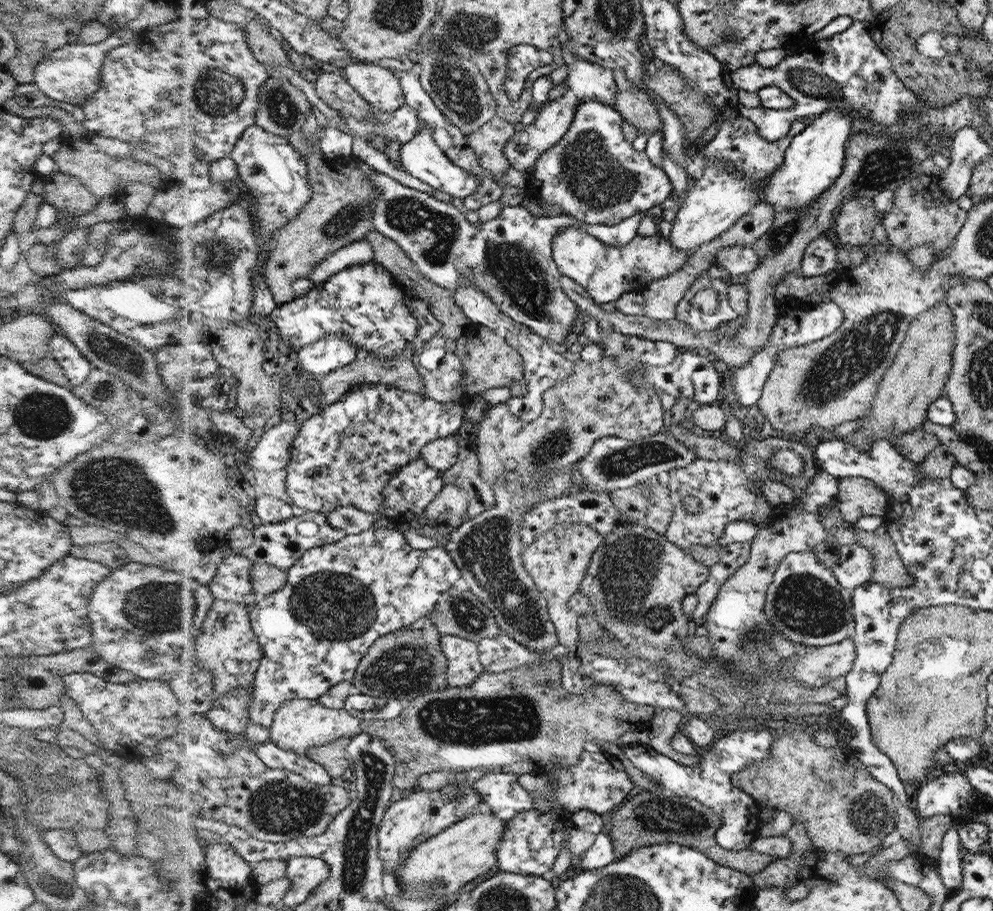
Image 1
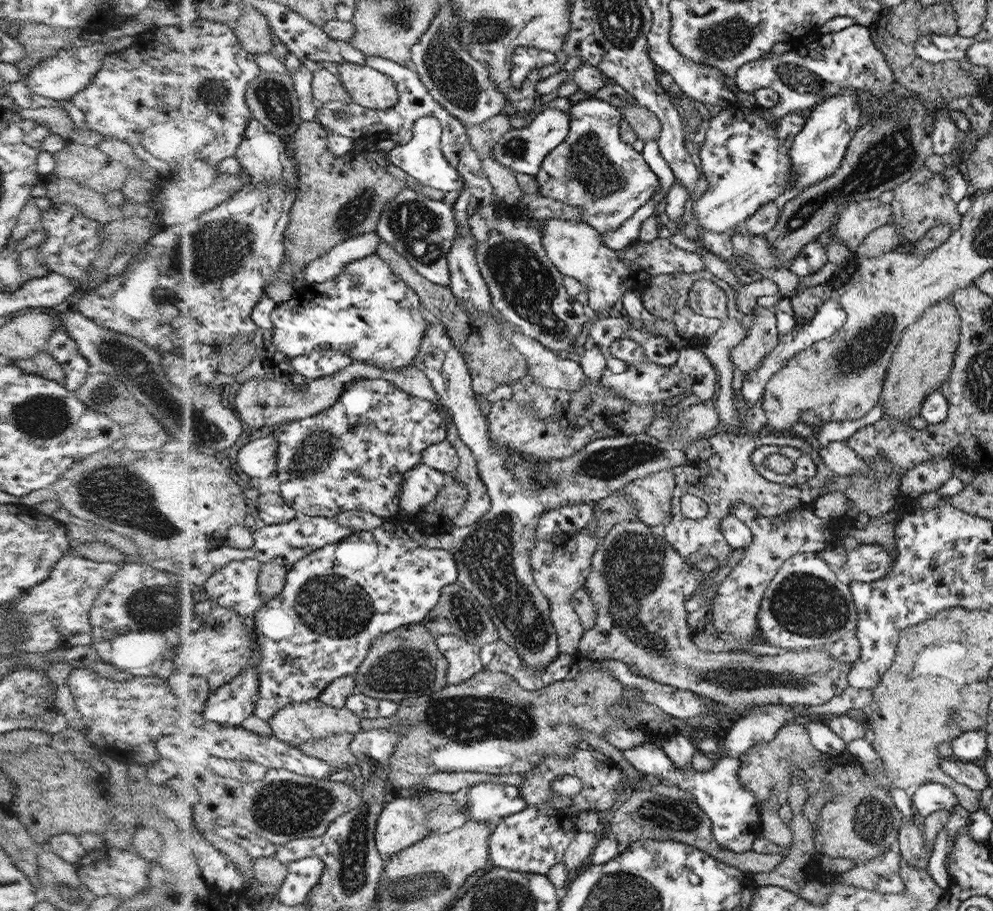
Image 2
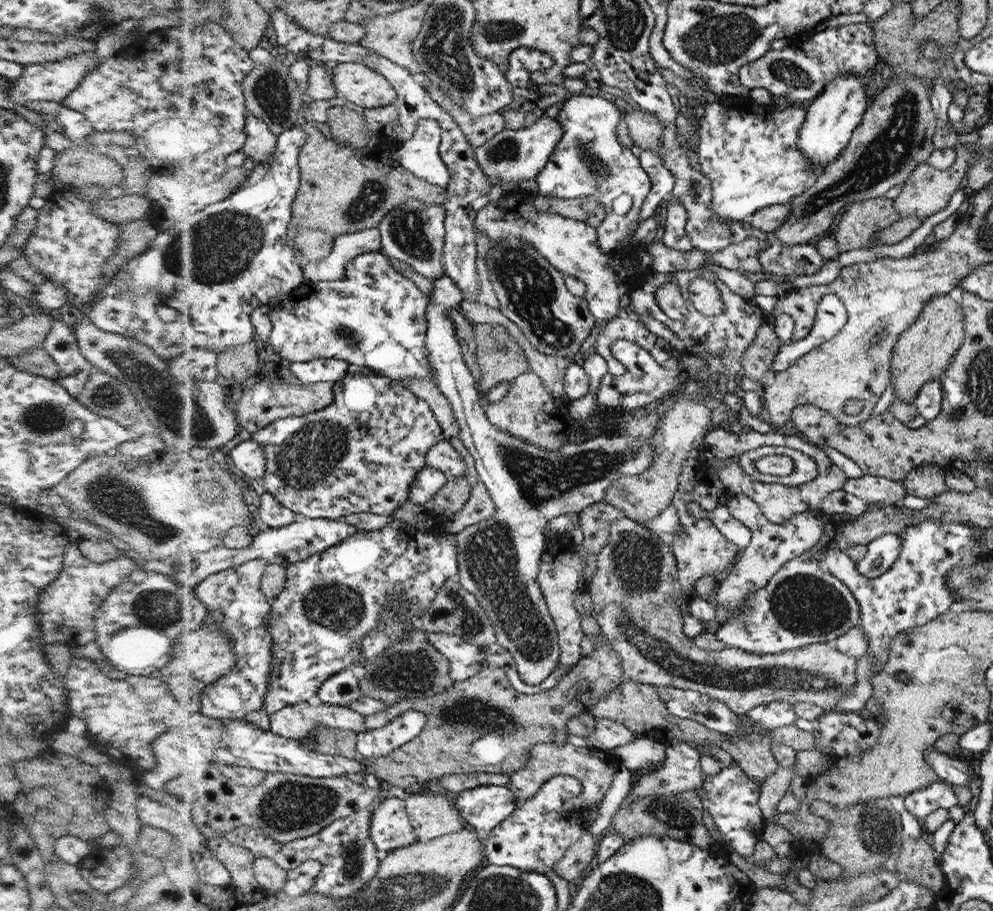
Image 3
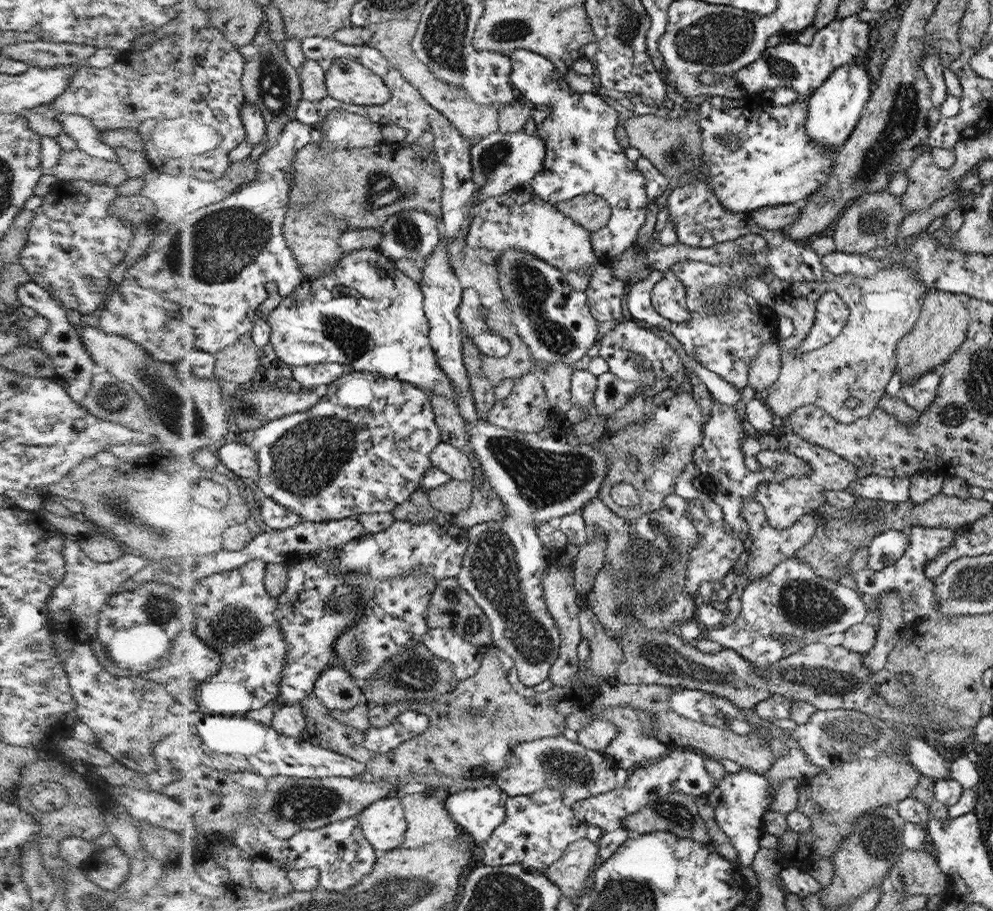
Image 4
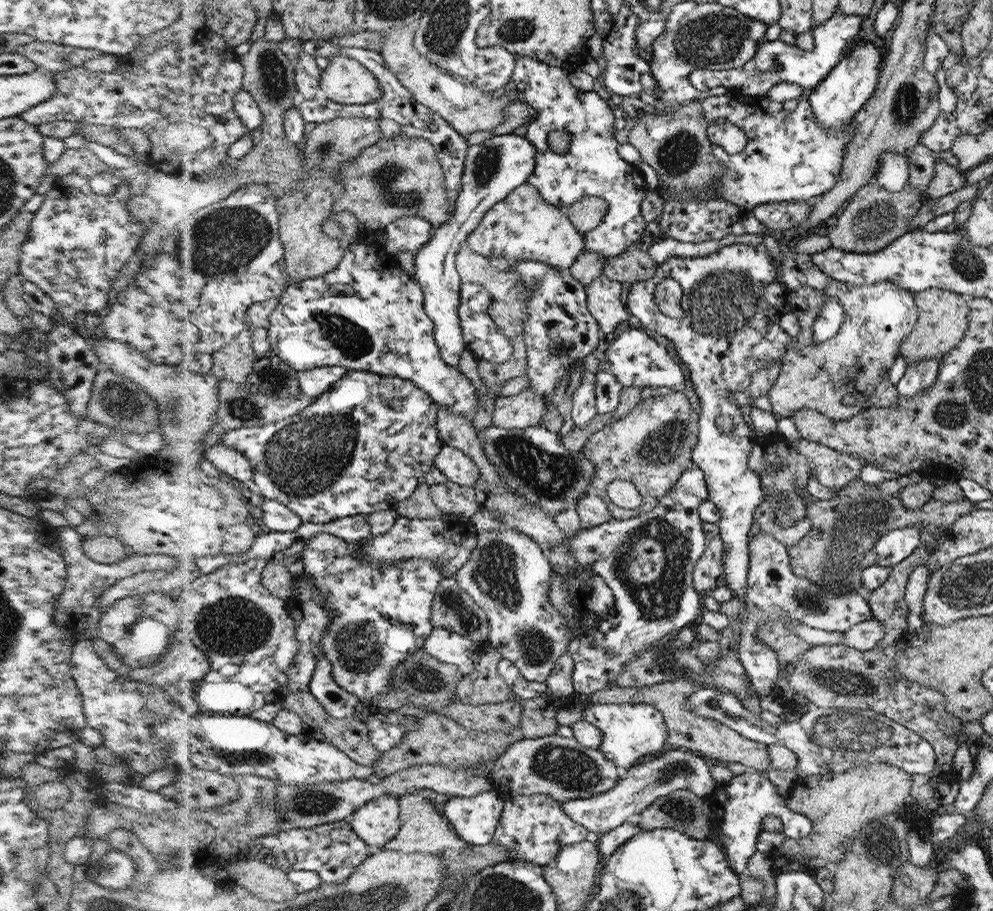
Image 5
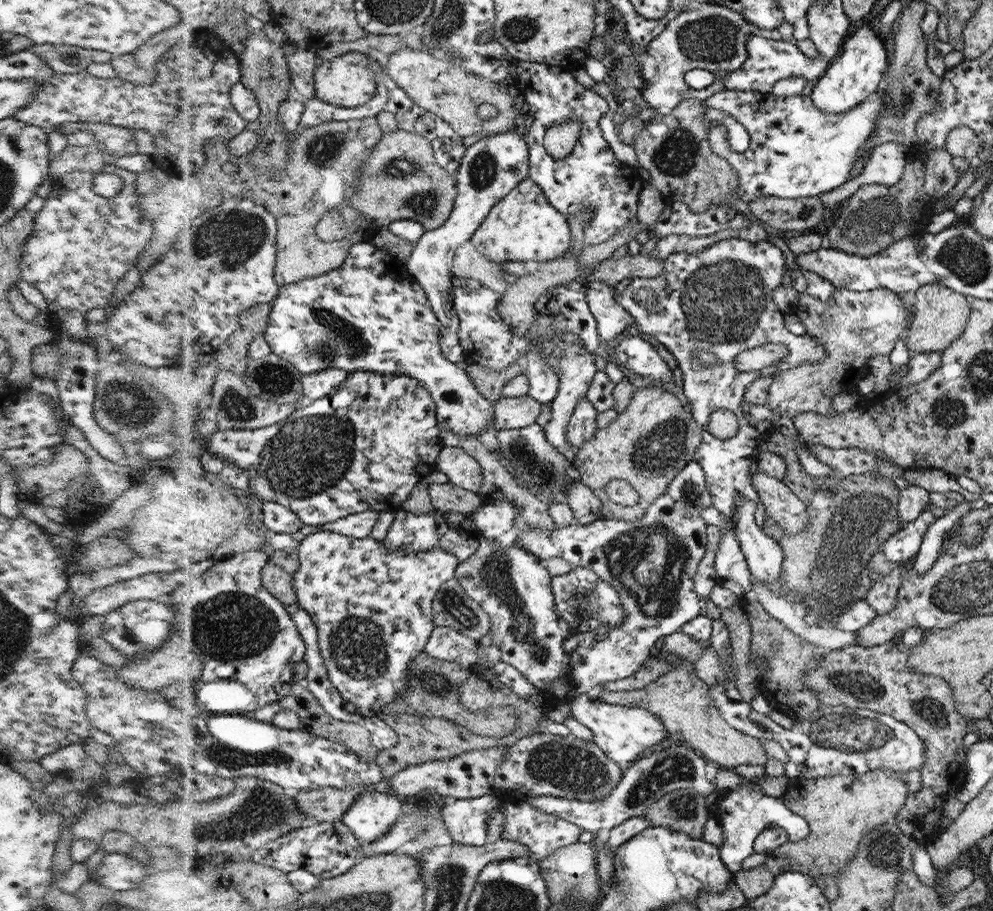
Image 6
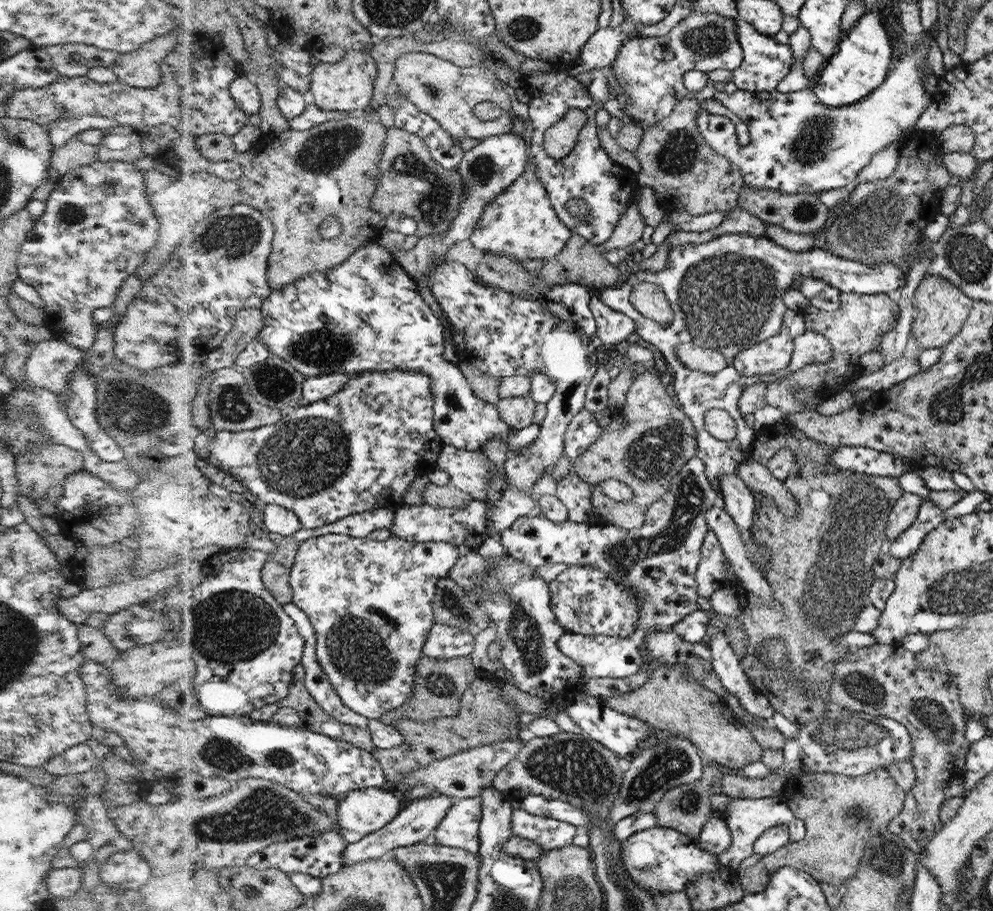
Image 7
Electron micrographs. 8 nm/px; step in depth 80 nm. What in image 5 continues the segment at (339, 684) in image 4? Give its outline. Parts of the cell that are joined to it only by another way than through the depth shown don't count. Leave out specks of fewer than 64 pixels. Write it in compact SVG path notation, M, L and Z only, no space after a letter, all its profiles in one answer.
M326 655L319 658L310 690L336 718L355 719L364 706L357 694L348 692L337 683L337 678L333 675L333 662Z

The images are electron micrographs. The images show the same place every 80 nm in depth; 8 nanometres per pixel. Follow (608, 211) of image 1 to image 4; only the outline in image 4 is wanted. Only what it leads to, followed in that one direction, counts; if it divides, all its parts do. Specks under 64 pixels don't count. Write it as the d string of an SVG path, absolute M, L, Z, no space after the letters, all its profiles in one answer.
M518 49L512 51L508 58L512 61L512 85L534 105L545 105L550 109L550 115L535 130L545 140L545 144L548 144L548 152L544 167L537 172L537 176L530 182L530 187L543 201L551 204L570 200L585 193L593 193L600 200L606 201L611 206L611 215L600 230L592 232L593 248L598 257L624 254L636 245L638 230L646 222L646 207L649 200L647 177L637 169L632 160L626 157L630 156L630 152L626 152L628 144L620 144L620 140L616 137L617 129L622 126L620 112L611 108L596 92L580 94L574 92L565 79L554 77L554 65L540 54Z

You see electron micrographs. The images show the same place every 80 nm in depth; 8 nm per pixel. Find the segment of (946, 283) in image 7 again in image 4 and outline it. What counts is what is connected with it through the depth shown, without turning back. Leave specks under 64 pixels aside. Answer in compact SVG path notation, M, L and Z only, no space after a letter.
M934 289L929 294L921 298L921 314L918 322L913 330L905 335L905 338L897 344L897 372L902 378L902 383L913 383L916 379L920 379L928 371L934 368L941 369L944 363L948 363L953 356L953 352L958 350L964 342L966 336L966 328L968 328L968 310L964 308L964 304L960 302L961 297L957 293L938 291Z

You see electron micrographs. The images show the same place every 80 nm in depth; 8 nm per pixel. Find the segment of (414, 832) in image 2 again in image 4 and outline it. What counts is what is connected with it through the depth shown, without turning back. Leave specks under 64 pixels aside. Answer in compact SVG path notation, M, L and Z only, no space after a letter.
M392 795L364 809L361 827L365 836L383 855L403 846L408 832L406 811L402 809L401 795Z

